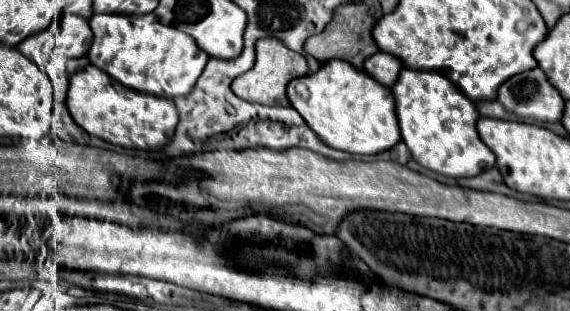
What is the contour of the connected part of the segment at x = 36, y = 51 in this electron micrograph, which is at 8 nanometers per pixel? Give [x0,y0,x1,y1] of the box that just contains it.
[17,29,53,67]

